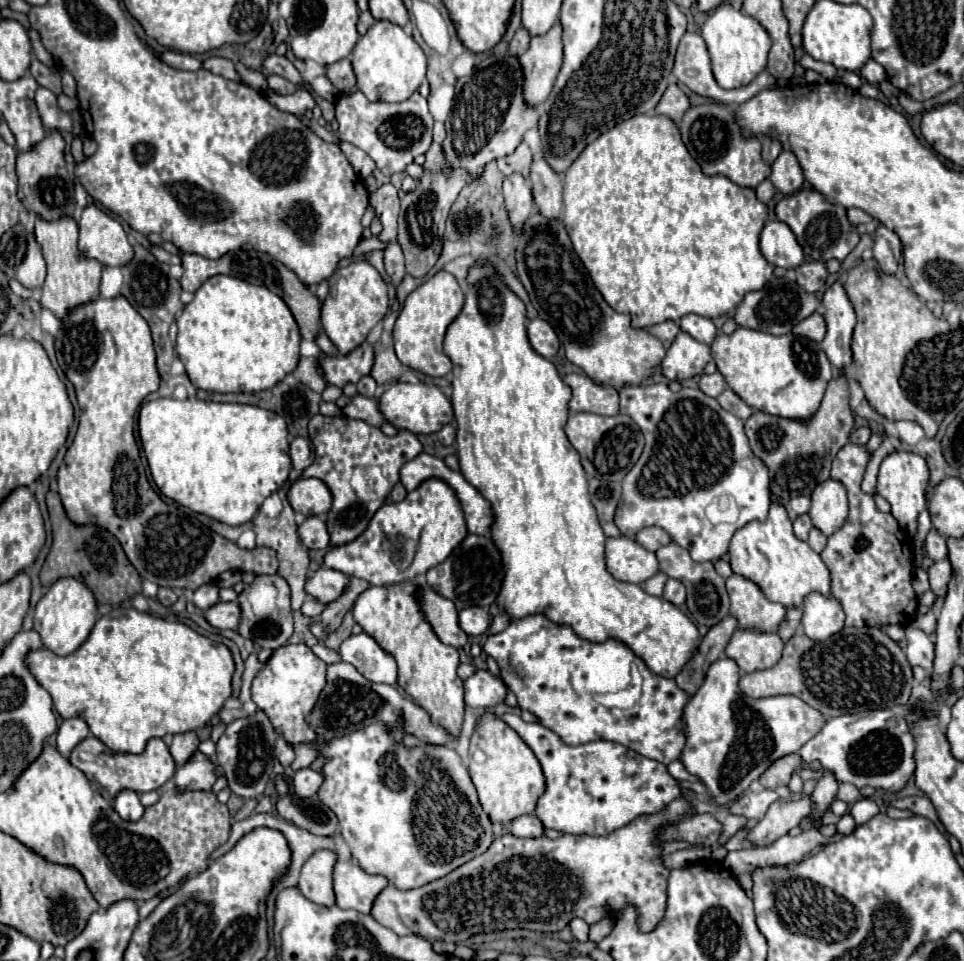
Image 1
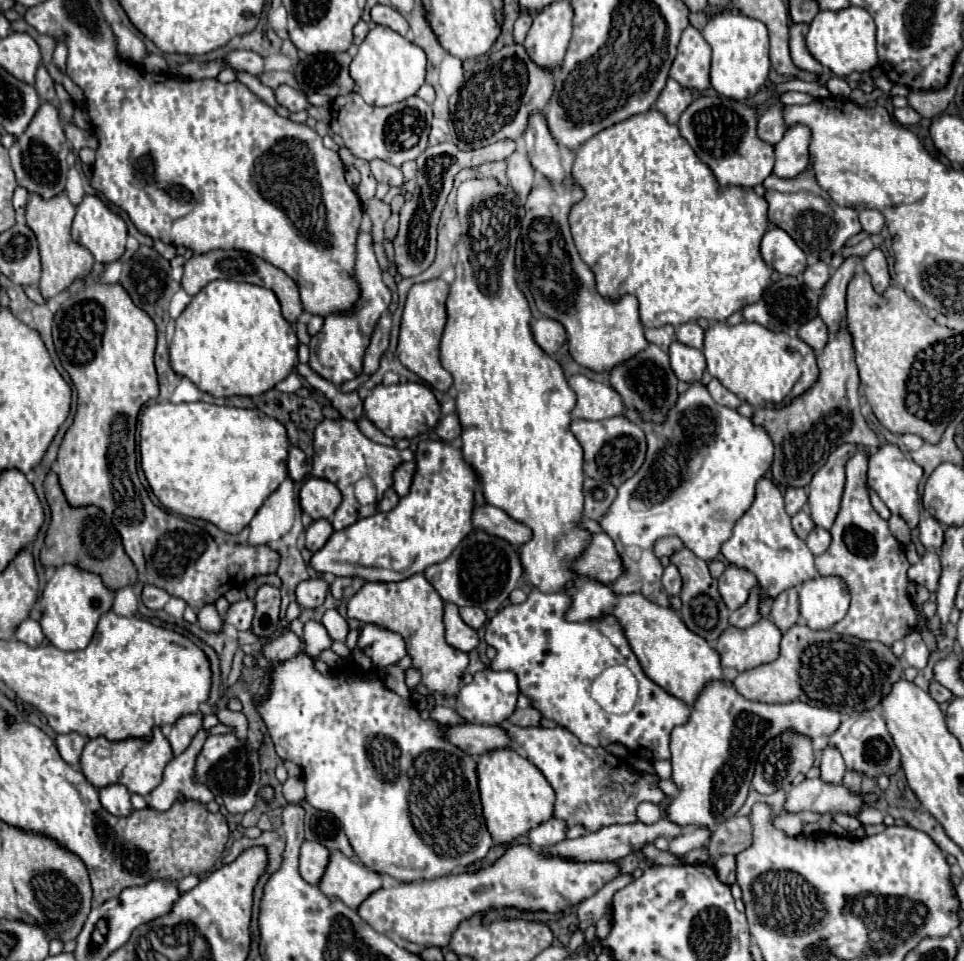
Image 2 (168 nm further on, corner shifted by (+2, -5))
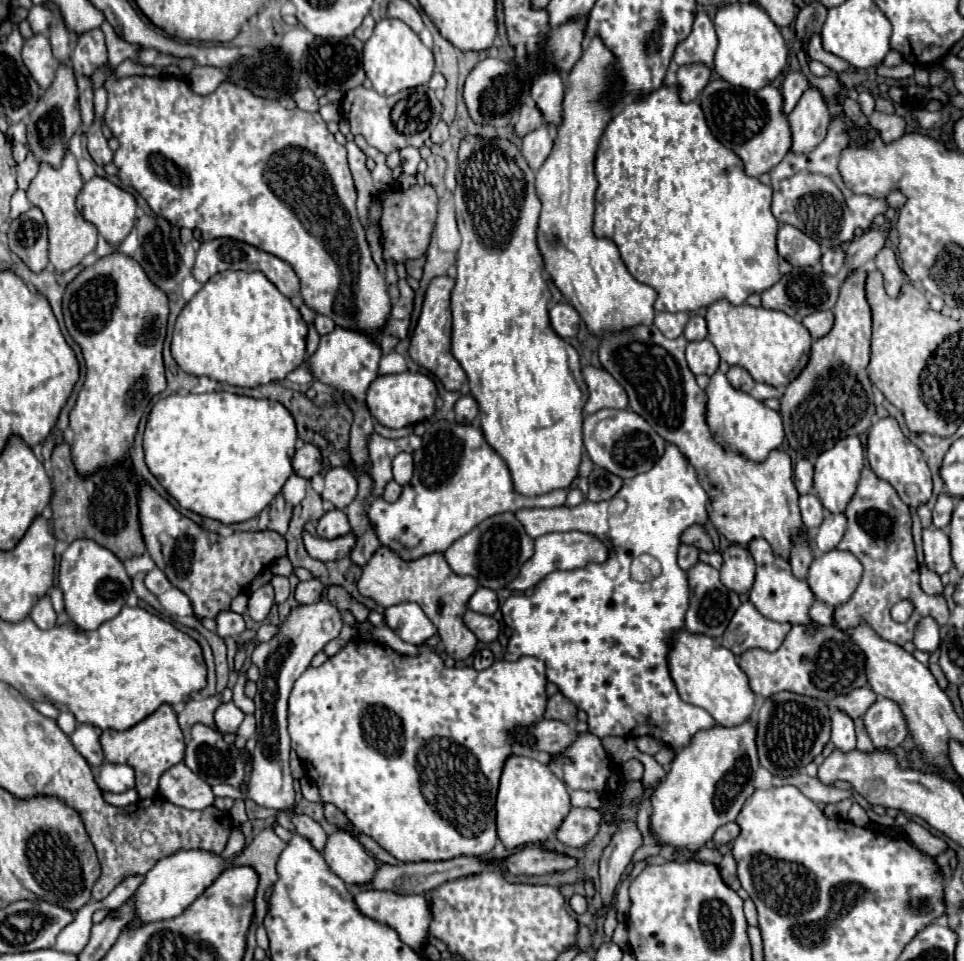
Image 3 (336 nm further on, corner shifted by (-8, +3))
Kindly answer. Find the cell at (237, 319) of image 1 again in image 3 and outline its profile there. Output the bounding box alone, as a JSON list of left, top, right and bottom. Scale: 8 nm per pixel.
[172,271,308,387]

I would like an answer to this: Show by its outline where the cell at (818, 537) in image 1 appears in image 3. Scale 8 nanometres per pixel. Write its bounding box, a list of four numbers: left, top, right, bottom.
[816,513,846,551]

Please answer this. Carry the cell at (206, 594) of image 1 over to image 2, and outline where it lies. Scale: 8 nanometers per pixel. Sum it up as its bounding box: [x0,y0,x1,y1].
[198,603,222,631]

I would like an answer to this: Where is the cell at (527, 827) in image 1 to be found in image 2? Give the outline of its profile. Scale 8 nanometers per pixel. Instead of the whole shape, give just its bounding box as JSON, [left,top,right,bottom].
[526,817,566,849]

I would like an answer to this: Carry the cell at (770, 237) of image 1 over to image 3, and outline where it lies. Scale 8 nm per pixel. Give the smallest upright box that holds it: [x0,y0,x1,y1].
[778,225,822,265]

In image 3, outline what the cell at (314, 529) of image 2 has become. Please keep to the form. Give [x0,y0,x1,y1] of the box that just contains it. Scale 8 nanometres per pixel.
[318,509,352,539]

